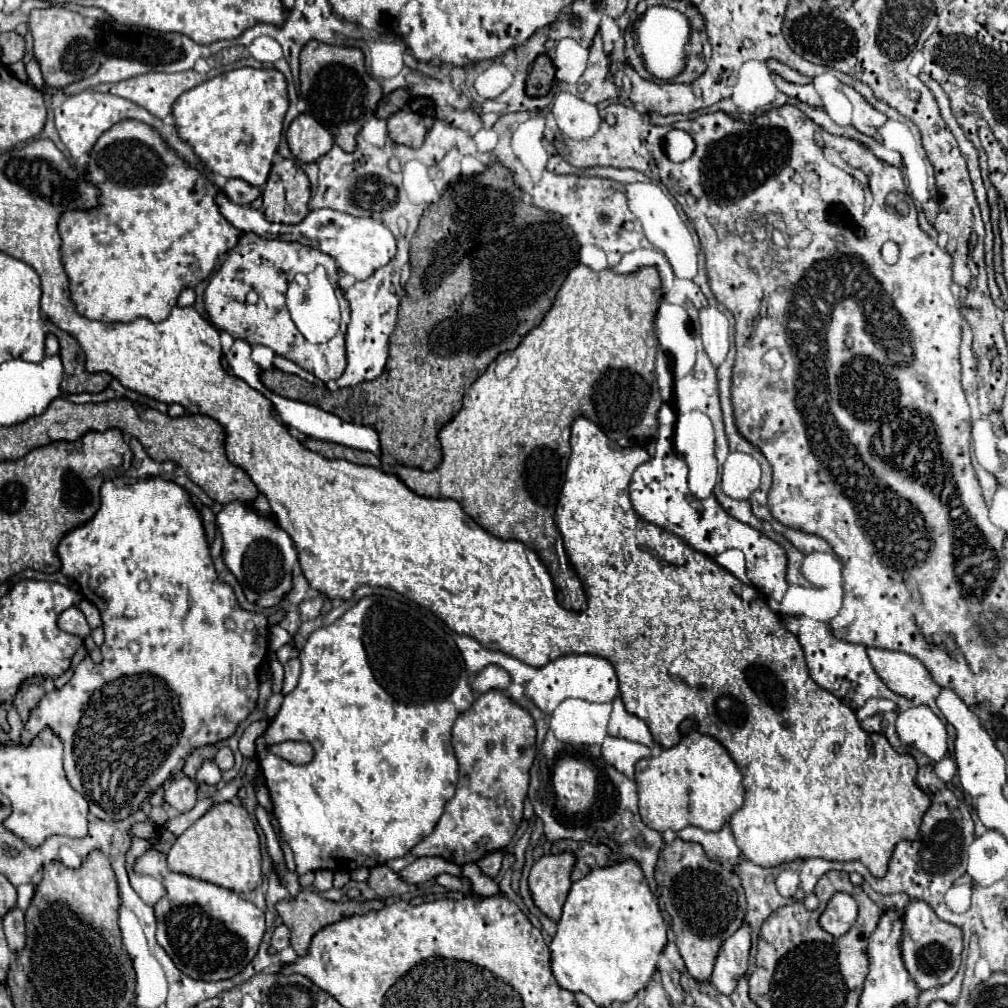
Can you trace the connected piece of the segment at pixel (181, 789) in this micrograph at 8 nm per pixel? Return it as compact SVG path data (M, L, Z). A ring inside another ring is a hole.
M175 777L165 787L165 801L179 813L191 811L197 803L197 785L189 777Z

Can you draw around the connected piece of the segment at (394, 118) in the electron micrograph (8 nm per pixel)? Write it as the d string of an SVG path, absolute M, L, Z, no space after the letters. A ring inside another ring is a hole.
M401 109L395 115L391 115L387 119L387 125L389 125L389 137L395 143L401 143L407 147L421 147L425 141L427 127L423 119L409 109Z

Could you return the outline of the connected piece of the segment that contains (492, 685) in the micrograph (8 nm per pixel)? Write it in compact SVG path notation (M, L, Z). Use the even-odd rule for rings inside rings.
M487 665L483 671L479 671L471 683L473 691L477 693L485 693L491 689L501 689L505 691L511 683L511 677L505 669L501 669L499 665Z

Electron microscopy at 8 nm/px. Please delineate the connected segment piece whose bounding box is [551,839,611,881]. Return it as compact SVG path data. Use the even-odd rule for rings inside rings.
M563 839L563 841L555 841L551 847L551 853L573 853L577 857L573 873L571 873L571 881L579 881L581 877L585 877L589 873L589 867L605 867L605 859L609 857L609 849L605 845L591 845L591 843L577 843L571 839Z

